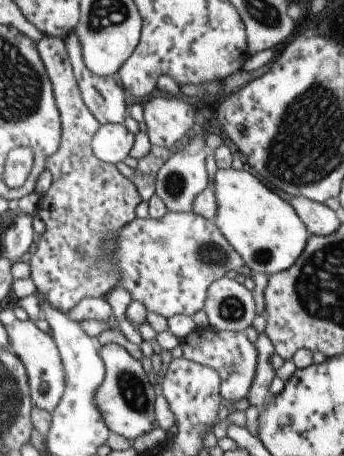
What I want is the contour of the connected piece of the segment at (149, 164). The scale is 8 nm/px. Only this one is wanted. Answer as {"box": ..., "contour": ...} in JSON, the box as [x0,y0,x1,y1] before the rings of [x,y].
{"box":[131,145,171,202],"contour":[[[150,145],[149,152],[143,157],[138,158],[136,168],[133,169],[134,177],[132,177],[131,182],[136,187],[141,201],[147,202],[154,194],[155,175],[158,169],[162,167],[162,163],[171,154],[171,150]]]}

